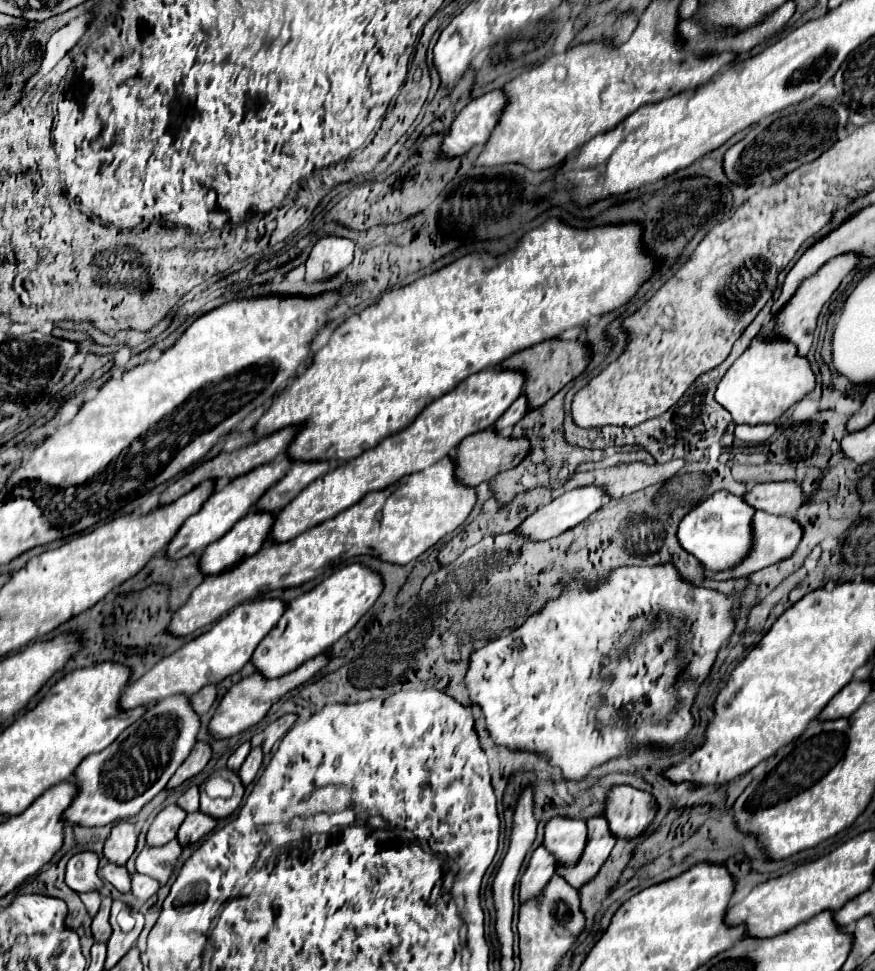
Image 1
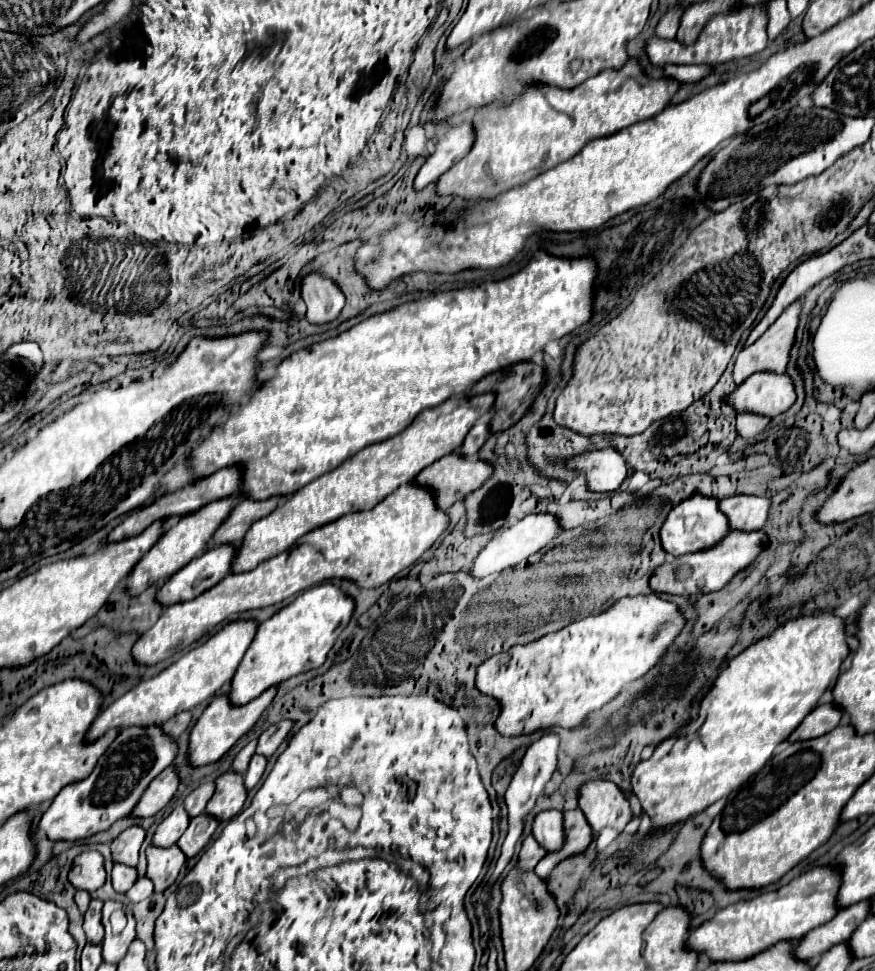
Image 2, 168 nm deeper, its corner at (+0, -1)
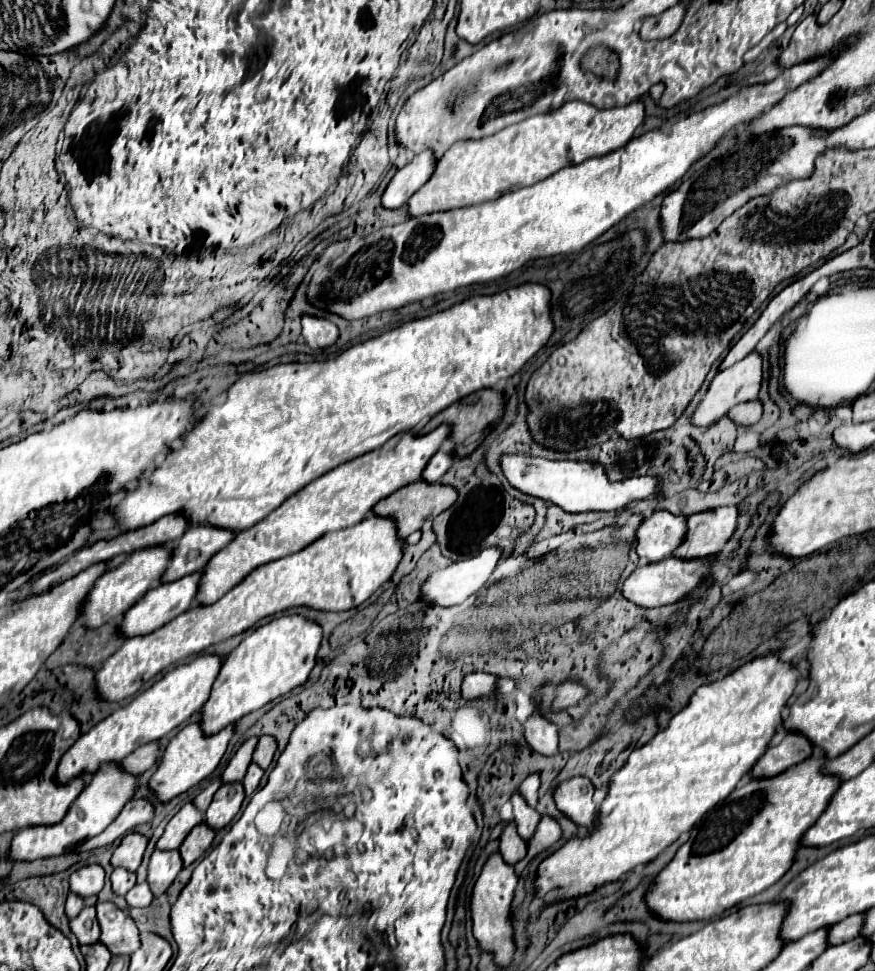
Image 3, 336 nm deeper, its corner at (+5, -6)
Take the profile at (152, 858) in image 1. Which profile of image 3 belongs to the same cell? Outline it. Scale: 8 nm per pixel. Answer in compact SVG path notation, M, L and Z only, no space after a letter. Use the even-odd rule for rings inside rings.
M153 851L151 859L149 859L149 873L147 873L147 883L153 891L155 897L163 895L167 891L167 887L173 883L173 879L177 877L177 873L181 871L183 863L179 857L179 851Z

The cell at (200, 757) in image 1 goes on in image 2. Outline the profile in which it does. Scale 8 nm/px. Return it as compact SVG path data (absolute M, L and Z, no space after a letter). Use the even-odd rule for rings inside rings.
M166 768L162 770L162 774L150 782L150 786L146 788L146 792L142 794L140 802L136 804L136 808L132 810L132 818L150 818L156 812L160 812L170 798L174 796L178 788L178 774L174 768Z

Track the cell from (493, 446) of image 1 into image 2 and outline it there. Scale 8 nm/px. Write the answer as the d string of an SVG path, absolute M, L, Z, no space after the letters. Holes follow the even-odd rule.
M454 452L428 466L428 470L422 470L414 482L418 486L428 486L434 494L436 506L448 510L454 502L482 486L488 474L492 474L492 466L486 462L480 462L478 458L460 458Z

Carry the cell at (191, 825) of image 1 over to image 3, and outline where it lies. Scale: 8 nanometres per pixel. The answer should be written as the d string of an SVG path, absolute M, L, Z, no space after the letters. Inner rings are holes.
M199 823L191 829L187 839L181 843L179 853L183 859L183 865L191 865L195 859L199 859L213 843L215 831L207 823Z

